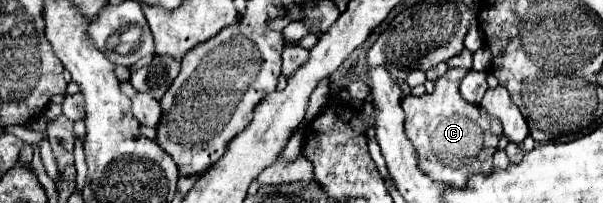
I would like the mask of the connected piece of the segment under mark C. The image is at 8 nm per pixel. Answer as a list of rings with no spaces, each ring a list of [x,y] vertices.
[[[449,69],[437,79],[433,93],[421,97],[407,95],[401,101],[405,111],[405,135],[419,155],[419,169],[435,181],[453,185],[465,185],[469,173],[487,173],[493,169],[491,157],[501,139],[501,125],[489,121],[479,105],[471,105],[459,95],[459,83],[465,73],[467,69]]]

